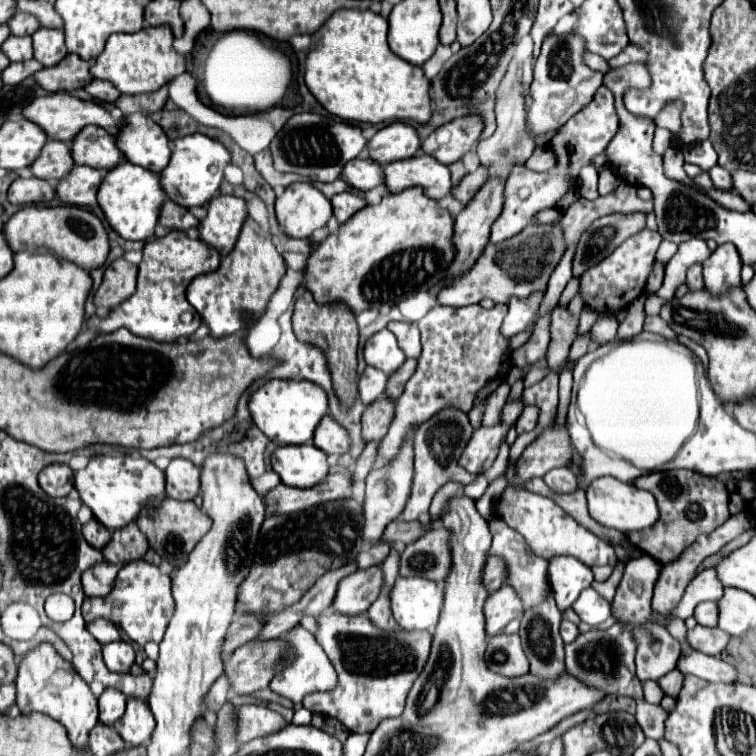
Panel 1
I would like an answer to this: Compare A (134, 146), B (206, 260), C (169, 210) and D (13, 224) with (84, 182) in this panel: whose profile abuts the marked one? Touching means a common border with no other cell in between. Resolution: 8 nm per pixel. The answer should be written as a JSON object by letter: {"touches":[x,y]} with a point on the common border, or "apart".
{"A":"apart","B":"apart","C":"apart","D":{"touches":[77,205]}}

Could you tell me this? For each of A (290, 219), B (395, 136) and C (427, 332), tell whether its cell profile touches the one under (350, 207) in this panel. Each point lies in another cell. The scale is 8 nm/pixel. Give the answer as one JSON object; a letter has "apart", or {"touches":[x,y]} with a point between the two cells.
{"A":{"touches":[331,205]},"B":"apart","C":"apart"}

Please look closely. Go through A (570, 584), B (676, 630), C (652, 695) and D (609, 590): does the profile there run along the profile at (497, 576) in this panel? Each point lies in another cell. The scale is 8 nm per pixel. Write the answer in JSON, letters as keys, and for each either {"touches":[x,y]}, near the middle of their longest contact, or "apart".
{"A":"apart","B":"apart","C":"apart","D":"apart"}

